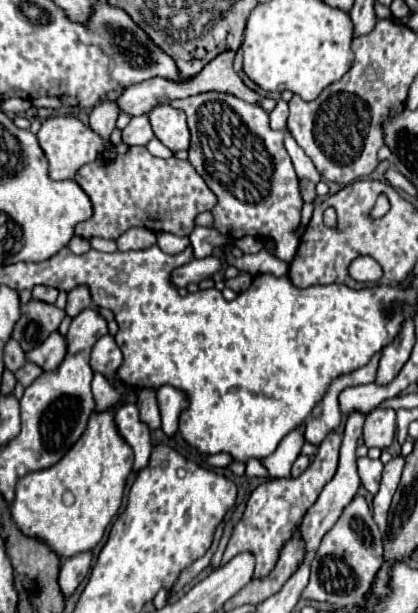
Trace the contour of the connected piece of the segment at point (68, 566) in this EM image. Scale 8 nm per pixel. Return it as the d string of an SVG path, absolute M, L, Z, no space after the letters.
M89 550L73 554L67 560L63 560L61 574L59 574L59 586L61 586L65 596L73 594L73 590L79 586L79 582L87 576L91 560L93 560L93 556Z

